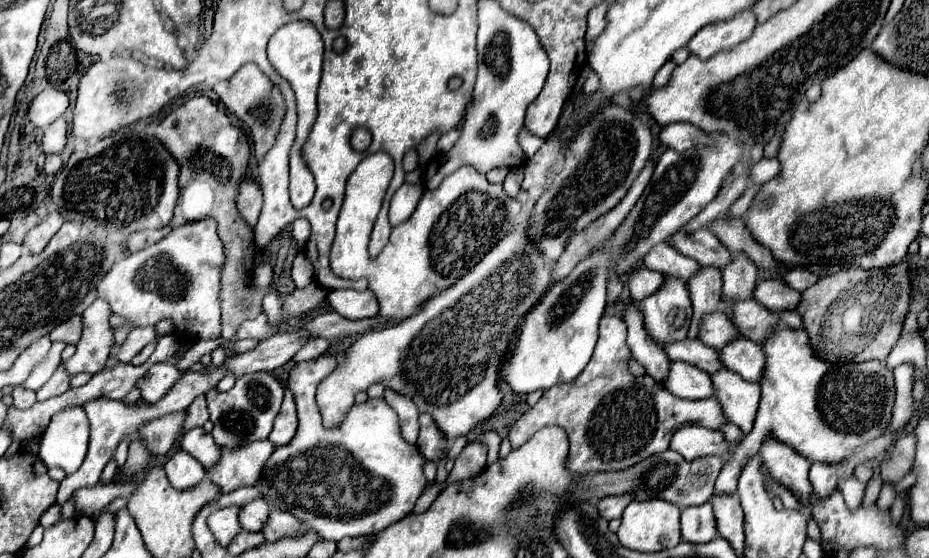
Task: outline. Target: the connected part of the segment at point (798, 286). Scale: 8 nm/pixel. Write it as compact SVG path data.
M794 267L794 269L790 269L790 271L784 275L784 281L786 281L792 289L796 289L796 291L806 291L808 287L812 287L812 285L818 281L818 277L816 277L814 273L810 273L808 269Z

